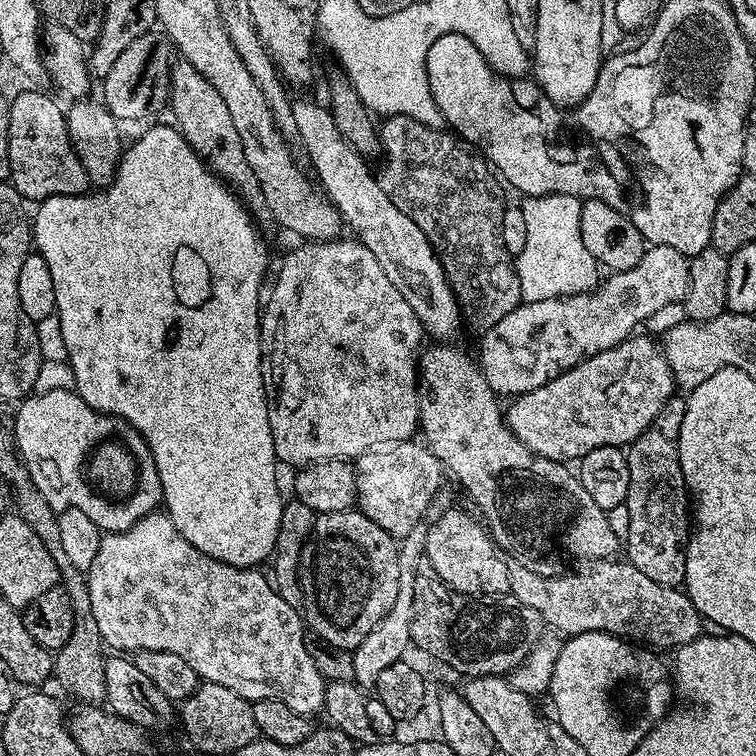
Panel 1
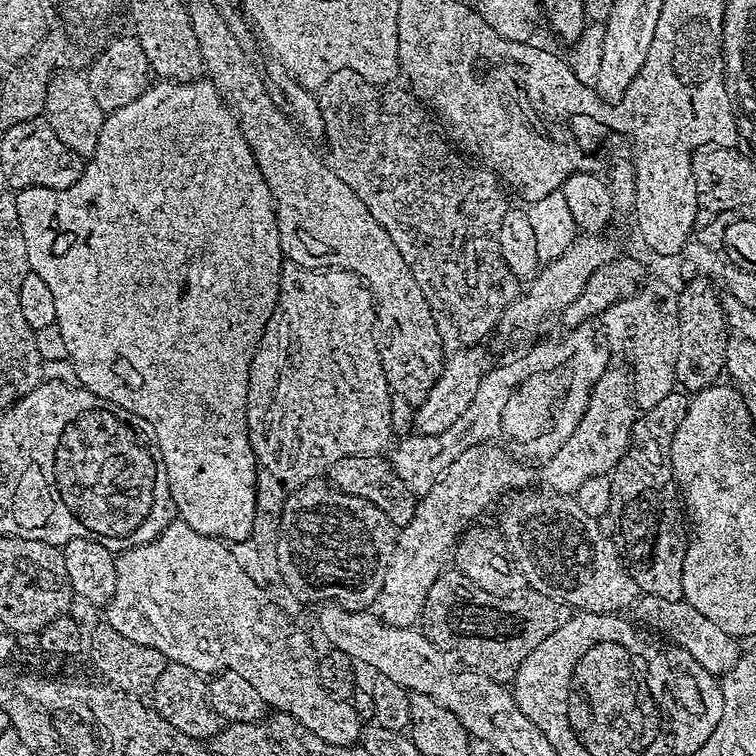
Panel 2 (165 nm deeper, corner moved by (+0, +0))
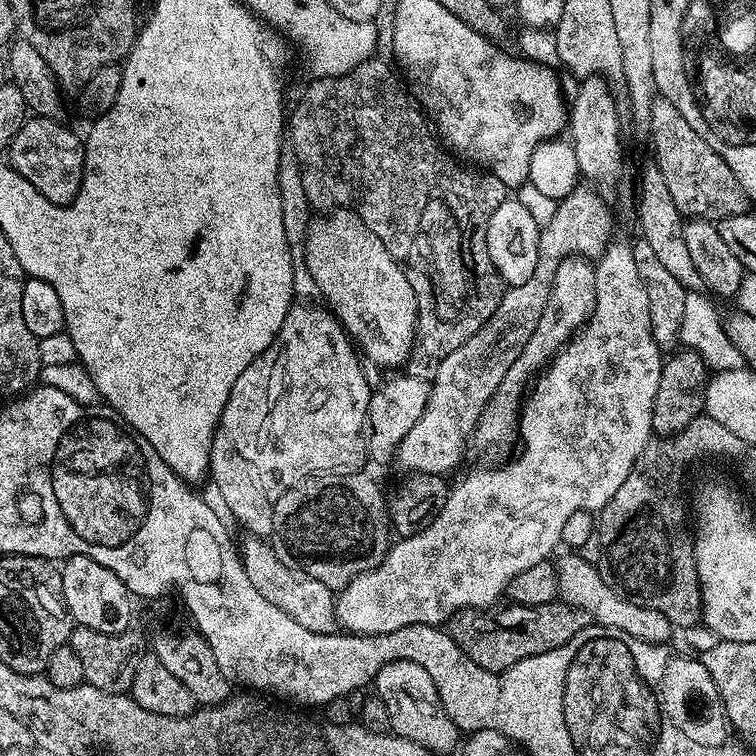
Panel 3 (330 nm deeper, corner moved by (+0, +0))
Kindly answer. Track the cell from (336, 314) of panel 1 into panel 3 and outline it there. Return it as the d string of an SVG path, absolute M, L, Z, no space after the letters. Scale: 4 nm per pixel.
M312 302L293 303L272 345L258 358L254 358L254 362L250 362L250 366L246 366L246 370L242 370L242 374L238 374L238 382L234 382L234 386L230 390L230 398L226 398L226 406L222 410L220 427L226 430L226 434L229 435L230 443L234 446L234 450L238 450L238 454L242 454L242 458L246 458L246 462L250 466L252 473L256 475L256 480L262 486L266 498L273 502L284 491L294 487L300 480L305 480L307 476L322 472L355 472L365 467L365 432L368 418L368 403L370 402L374 388L373 385L368 385L368 380L364 377L363 366L365 367L365 365L358 355L355 343L353 343L348 333L341 326L340 321L332 315L331 311L327 307L319 307L315 308Z

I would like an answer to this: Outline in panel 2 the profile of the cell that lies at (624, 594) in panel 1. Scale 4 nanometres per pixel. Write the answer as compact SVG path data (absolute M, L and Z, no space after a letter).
M644 596L639 601L639 608L641 614L644 615L644 624L650 631L665 636L672 644L677 644L684 651L685 657L702 665L711 676L723 677L739 662L742 655L741 641L735 636L726 634L726 630L722 630L722 626L710 622L710 618L698 614L698 610L694 610L694 606L690 606L687 600L666 602L664 598Z

